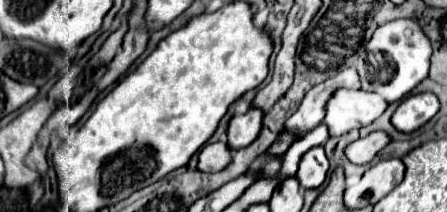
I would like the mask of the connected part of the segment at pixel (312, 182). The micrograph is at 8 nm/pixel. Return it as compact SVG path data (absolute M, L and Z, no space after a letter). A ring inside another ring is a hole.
M312 148L304 154L300 160L300 168L296 174L296 180L302 188L320 188L326 182L328 174L328 158L324 154L324 148Z

